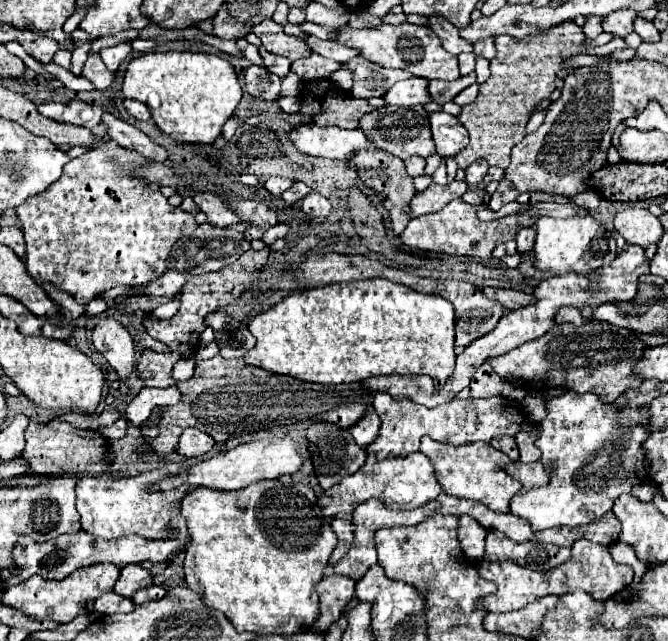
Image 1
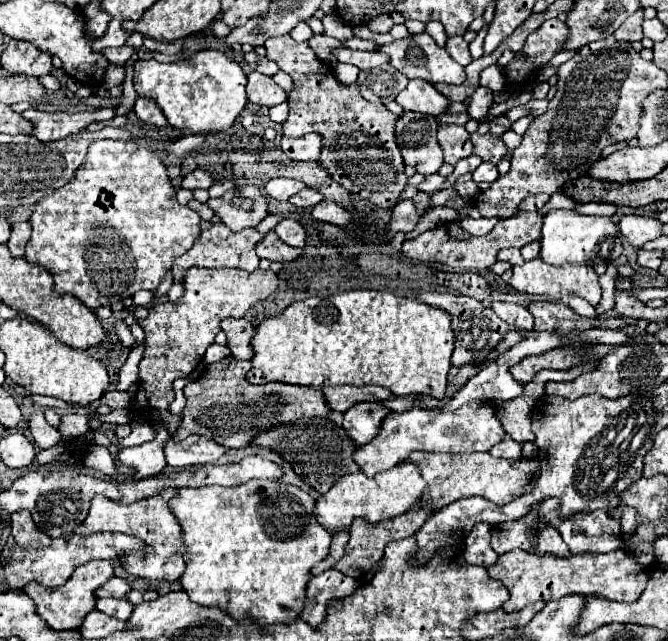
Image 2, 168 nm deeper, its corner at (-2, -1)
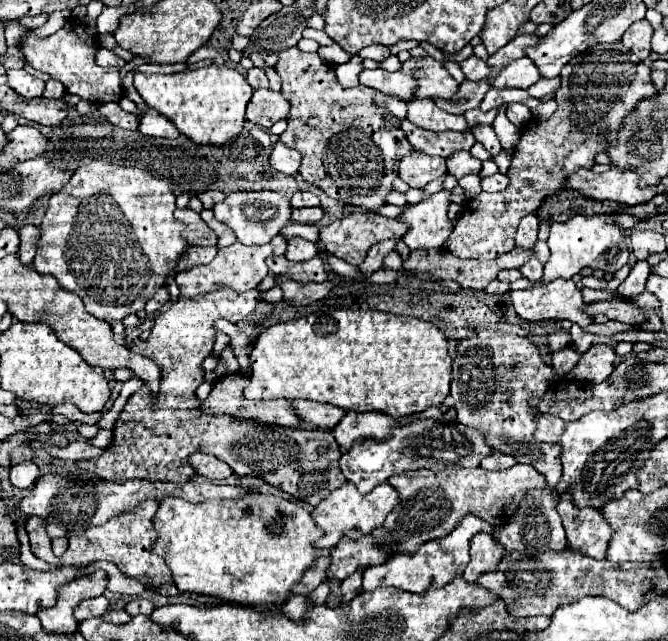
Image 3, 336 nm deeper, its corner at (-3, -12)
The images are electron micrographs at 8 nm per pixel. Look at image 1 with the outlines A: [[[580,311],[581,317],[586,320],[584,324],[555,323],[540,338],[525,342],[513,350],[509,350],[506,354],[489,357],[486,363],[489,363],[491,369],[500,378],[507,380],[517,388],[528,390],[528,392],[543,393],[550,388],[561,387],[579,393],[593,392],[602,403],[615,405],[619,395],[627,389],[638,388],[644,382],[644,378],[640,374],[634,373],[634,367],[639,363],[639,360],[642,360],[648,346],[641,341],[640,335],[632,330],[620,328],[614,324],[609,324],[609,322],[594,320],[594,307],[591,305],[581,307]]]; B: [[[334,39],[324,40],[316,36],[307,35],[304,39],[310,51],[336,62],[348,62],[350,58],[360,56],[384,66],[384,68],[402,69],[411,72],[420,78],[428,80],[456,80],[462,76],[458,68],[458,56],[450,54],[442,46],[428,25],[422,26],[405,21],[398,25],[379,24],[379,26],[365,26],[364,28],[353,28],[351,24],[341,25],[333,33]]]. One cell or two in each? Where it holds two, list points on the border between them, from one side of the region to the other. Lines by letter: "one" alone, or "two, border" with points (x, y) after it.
A: one
B: two, border (333, 40), (351, 47), (358, 54)

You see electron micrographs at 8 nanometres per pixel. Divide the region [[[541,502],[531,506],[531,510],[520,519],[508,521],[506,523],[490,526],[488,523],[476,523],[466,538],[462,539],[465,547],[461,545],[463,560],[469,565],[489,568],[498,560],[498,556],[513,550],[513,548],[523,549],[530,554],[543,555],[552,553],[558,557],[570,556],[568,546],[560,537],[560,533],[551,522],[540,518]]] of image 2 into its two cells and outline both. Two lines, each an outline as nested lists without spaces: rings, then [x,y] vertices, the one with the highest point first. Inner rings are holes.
[[[541,502],[535,503],[520,519],[492,526],[491,547],[498,556],[513,548],[536,555],[552,553],[558,557],[570,556],[558,529],[540,518],[540,506]]]
[[[476,523],[461,545],[463,560],[469,565],[489,568],[498,560],[498,554],[491,547],[492,526],[488,523]]]

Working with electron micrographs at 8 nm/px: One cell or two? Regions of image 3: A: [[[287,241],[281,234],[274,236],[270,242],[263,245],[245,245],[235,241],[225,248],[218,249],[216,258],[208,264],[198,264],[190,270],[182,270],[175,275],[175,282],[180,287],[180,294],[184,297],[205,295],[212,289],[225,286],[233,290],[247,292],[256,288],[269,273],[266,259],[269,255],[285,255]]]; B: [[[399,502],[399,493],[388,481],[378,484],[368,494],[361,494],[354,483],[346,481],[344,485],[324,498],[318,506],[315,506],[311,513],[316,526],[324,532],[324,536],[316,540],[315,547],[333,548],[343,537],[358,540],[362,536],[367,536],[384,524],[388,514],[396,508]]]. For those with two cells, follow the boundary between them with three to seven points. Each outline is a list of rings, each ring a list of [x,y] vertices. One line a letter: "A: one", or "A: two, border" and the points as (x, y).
A: one
B: one

